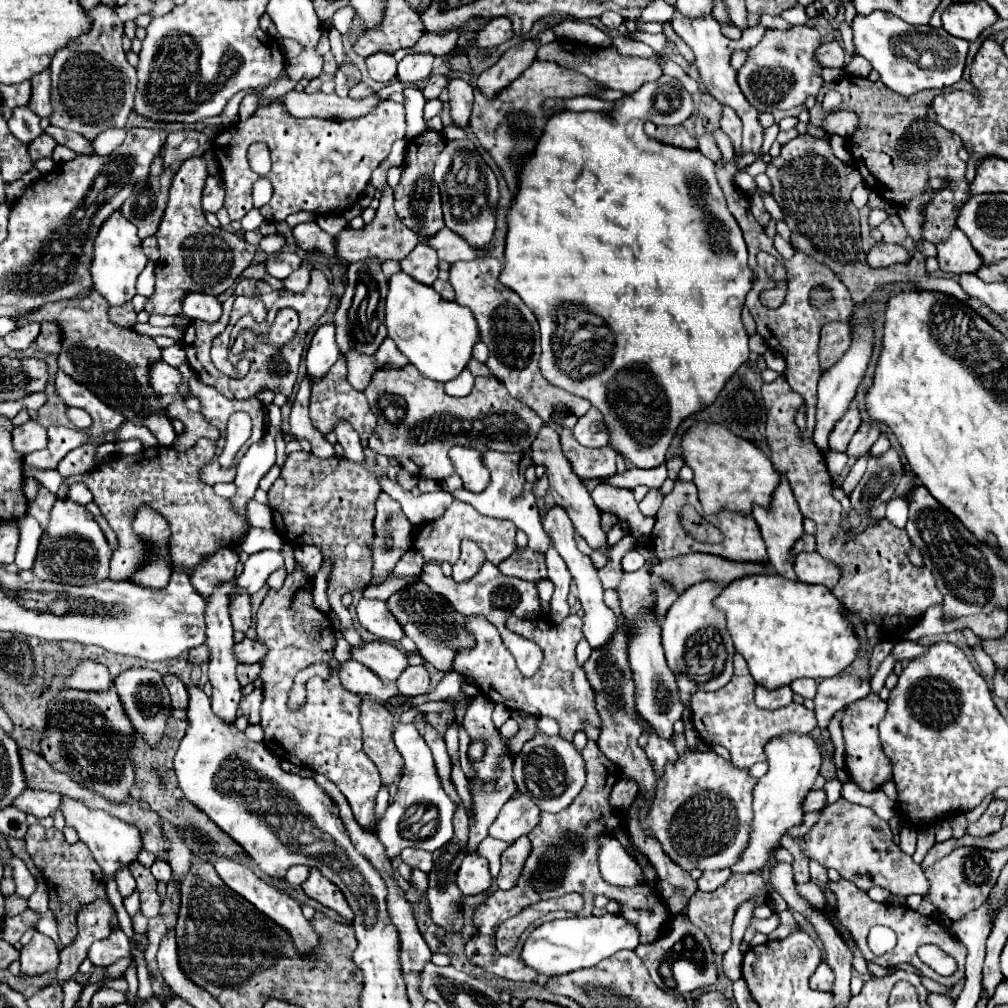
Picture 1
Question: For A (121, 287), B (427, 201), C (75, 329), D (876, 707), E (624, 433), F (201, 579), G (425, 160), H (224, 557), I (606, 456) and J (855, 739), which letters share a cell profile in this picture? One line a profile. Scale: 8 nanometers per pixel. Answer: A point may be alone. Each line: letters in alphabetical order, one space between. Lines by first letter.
A
B G
C
D J
E
F H
I

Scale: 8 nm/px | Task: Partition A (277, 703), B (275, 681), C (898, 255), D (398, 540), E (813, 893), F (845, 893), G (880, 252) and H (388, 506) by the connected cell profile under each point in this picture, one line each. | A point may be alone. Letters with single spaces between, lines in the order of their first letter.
A B
C G
D H
E
F

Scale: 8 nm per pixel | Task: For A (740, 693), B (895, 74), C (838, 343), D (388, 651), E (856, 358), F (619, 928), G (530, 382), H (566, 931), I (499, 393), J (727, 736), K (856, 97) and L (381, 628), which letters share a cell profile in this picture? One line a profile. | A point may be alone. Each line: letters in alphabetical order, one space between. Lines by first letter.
A J
B
C
D
E
F H
G
I
K
L

